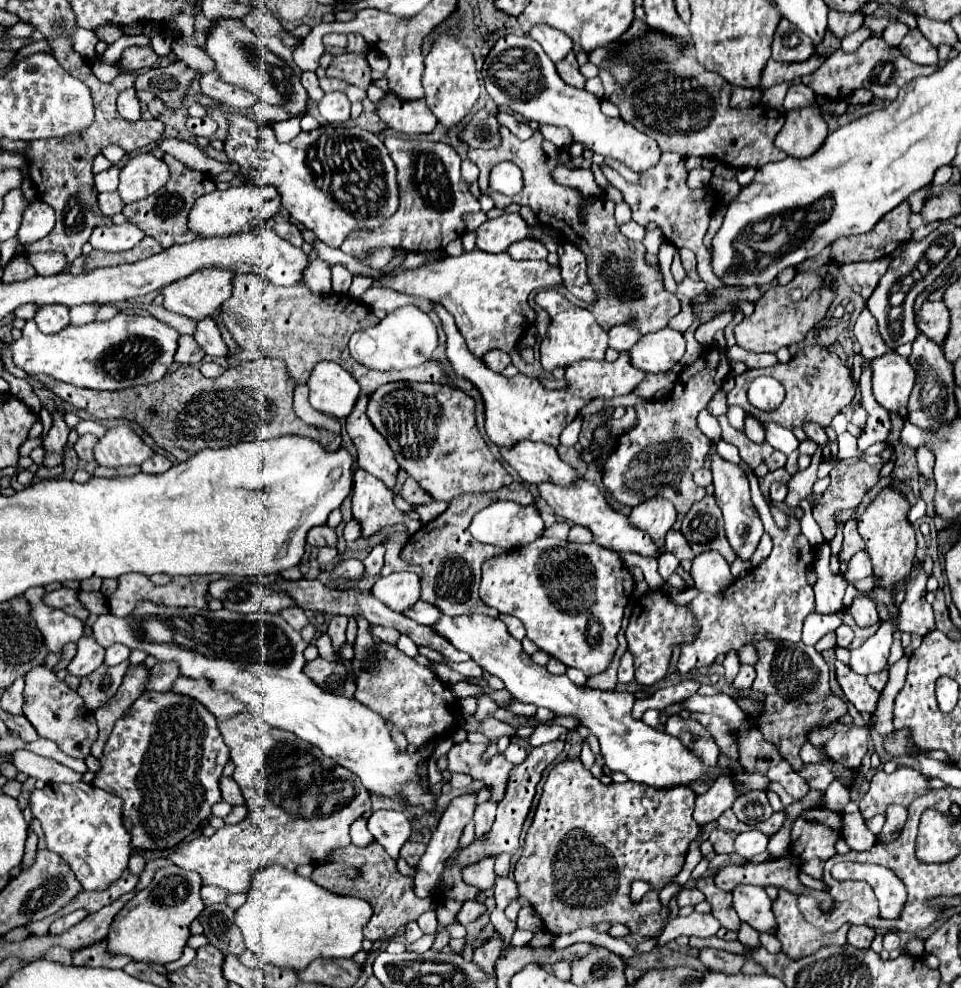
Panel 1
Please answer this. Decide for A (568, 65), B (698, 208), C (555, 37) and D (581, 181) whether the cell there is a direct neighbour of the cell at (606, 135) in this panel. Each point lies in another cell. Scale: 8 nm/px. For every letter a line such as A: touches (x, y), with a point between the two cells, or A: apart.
A: touches (564, 79)
B: touches (654, 165)
C: touches (542, 48)
D: apart

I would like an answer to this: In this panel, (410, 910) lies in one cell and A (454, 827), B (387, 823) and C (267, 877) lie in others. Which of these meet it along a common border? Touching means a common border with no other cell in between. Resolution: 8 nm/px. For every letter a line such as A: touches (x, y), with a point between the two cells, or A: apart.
A: touches (415, 894)
B: touches (385, 850)
C: touches (348, 896)

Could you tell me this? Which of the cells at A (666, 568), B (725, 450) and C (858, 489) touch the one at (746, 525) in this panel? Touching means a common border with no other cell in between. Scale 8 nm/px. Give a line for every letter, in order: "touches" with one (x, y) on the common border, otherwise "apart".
A: apart
B: touches (725, 459)
C: apart

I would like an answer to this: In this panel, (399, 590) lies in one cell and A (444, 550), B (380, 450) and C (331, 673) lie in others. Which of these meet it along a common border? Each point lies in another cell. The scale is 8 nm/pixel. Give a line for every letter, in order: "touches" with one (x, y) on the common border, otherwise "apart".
A: touches (420, 588)
B: apart
C: apart

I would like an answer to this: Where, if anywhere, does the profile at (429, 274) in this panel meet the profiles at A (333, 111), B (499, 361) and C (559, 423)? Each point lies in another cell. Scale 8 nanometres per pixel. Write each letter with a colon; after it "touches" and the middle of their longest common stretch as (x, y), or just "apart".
A: apart
B: touches (494, 349)
C: touches (458, 330)

